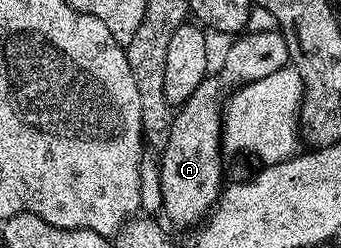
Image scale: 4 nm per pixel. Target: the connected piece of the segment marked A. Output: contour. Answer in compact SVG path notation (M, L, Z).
M278 29L271 31L247 32L236 37L235 42L227 50L223 63L219 66L219 75L208 76L201 84L197 84L197 92L189 96L189 100L178 107L175 119L169 132L169 144L161 151L159 171L161 172L161 196L163 197L162 213L175 226L194 228L211 212L212 206L219 201L219 195L224 189L223 182L223 111L225 109L225 95L236 88L246 86L262 78L274 79L275 74L284 65L290 63L289 48L285 44L282 33Z

